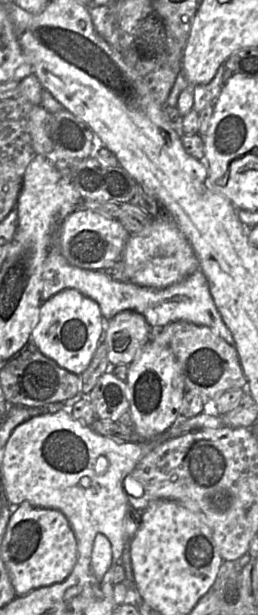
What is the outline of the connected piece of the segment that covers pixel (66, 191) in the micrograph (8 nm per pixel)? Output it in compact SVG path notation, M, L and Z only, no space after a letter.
M62 178L61 186L64 202L58 211L58 222L52 233L49 252L44 263L42 302L49 300L64 289L75 289L99 304L105 322L120 312L133 310L142 314L153 329L163 328L173 322L185 321L210 328L228 344L234 346L232 333L224 323L214 303L207 278L200 269L176 284L157 289L140 286L131 281L117 281L103 271L84 269L70 264L61 252L60 228L65 219L81 207L83 198L69 179Z

